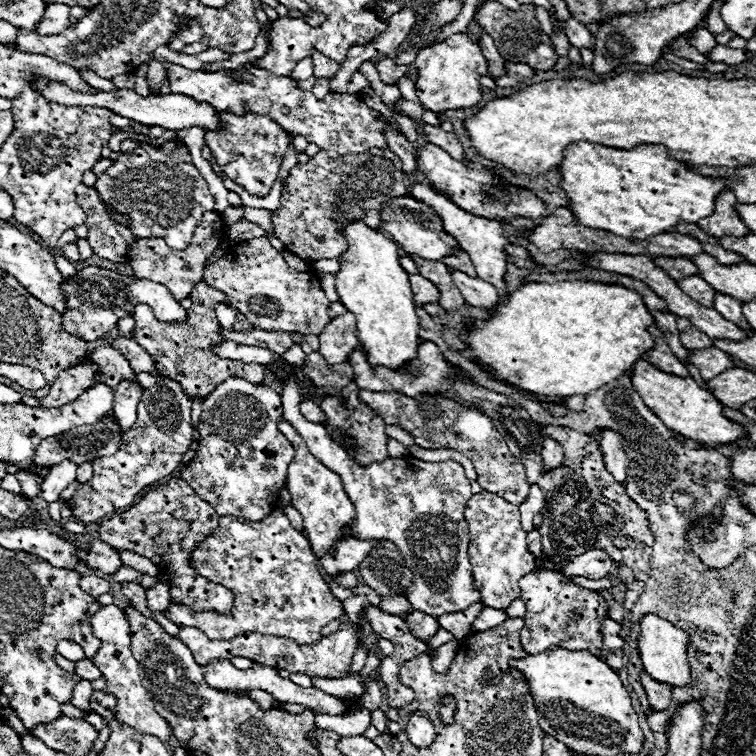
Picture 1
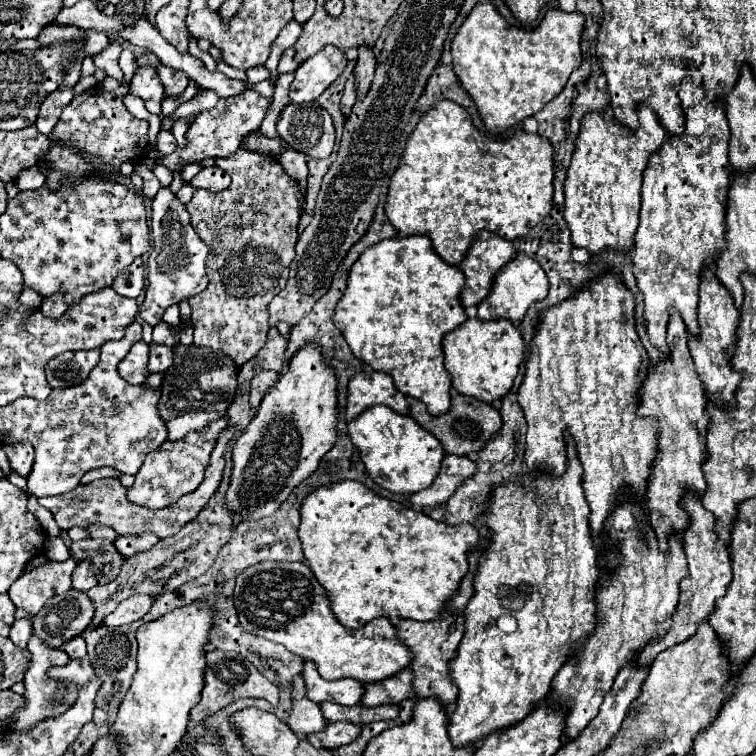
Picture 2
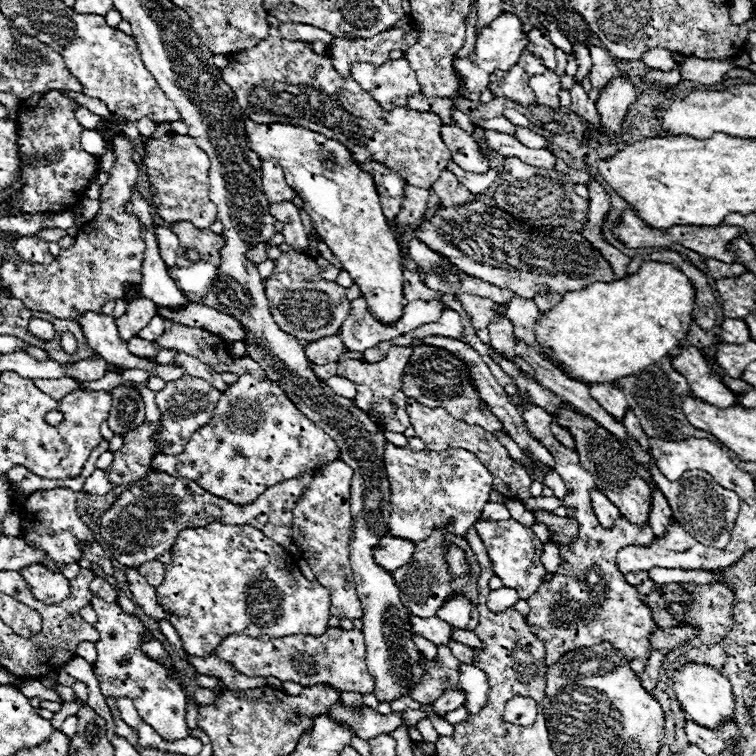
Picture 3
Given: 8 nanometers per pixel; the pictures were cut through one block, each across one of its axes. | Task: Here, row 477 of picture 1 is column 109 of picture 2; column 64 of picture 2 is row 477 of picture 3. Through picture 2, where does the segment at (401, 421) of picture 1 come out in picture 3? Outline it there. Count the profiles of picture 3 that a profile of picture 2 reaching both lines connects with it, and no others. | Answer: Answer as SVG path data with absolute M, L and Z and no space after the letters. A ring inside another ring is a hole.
M412 398L406 400L406 412L410 416L410 424L412 424L416 436L420 440L424 440L428 450L436 450L436 452L442 452L442 450L448 450L448 448L470 450L488 468L488 472L492 472L496 492L500 492L502 496L512 498L512 500L524 500L524 498L530 496L530 492L528 492L528 488L532 484L530 474L518 462L514 462L508 456L508 450L496 440L494 434L486 432L480 426L470 426L470 424L464 424L464 422L452 418L444 408L428 408L428 406L418 404Z

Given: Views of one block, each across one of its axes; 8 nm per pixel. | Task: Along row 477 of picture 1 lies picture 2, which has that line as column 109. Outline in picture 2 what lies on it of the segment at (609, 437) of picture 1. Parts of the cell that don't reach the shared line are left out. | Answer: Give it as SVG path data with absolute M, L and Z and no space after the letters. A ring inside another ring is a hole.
M144 594L132 596L132 598L120 602L118 608L104 618L104 624L106 626L124 626L134 620L140 620L150 610L152 602L154 602L152 596L144 596Z

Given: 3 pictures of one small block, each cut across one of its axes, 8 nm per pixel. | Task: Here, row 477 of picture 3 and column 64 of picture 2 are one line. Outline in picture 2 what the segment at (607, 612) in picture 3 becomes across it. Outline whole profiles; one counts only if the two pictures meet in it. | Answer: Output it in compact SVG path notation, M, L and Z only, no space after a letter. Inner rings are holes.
M68 558L64 562L48 560L42 566L36 566L30 572L24 572L16 584L10 588L10 600L16 608L26 610L30 616L44 608L46 600L54 594L64 594L72 588L72 572L76 560Z

